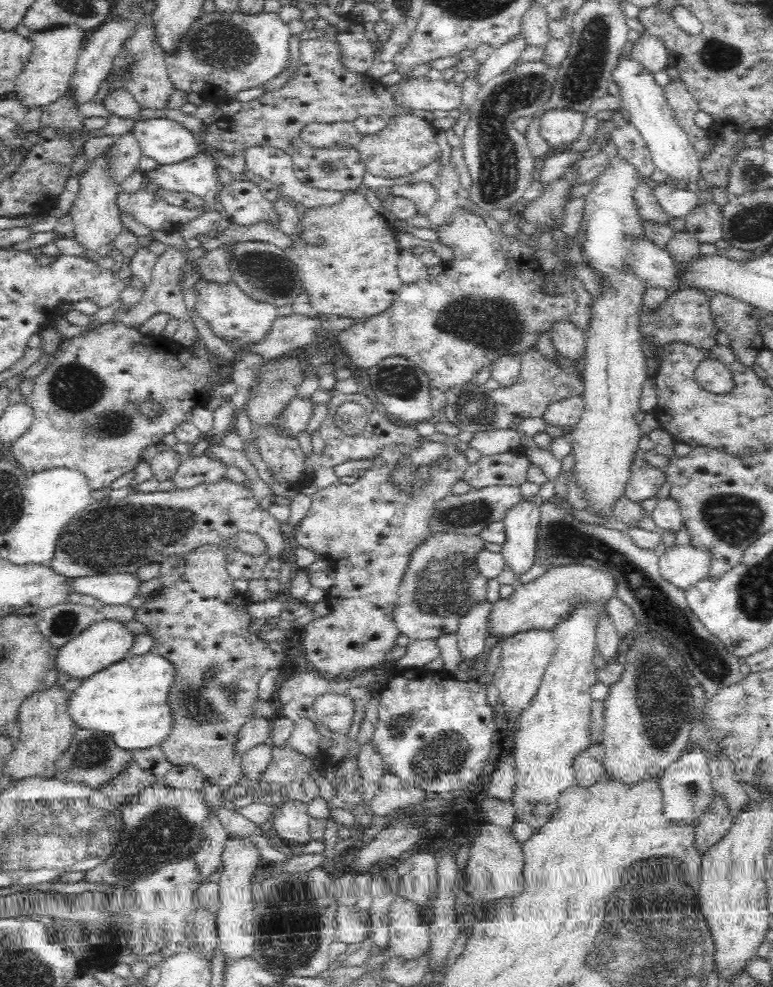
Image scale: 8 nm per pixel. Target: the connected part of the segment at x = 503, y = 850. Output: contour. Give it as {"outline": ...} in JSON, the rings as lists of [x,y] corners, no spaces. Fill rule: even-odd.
{"outline":[[[481,823],[480,836],[474,840],[468,857],[469,890],[473,898],[482,905],[483,910],[489,901],[516,898],[524,891],[524,860],[521,844],[510,829]]]}

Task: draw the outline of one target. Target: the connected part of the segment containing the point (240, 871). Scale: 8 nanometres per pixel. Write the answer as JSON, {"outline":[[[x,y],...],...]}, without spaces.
{"outline":[[[248,838],[228,839],[222,852],[219,899],[216,916],[218,951],[222,952],[224,964],[230,966],[234,962],[249,958],[254,952],[254,923],[252,920],[251,880],[262,869],[263,861],[255,844]]]}

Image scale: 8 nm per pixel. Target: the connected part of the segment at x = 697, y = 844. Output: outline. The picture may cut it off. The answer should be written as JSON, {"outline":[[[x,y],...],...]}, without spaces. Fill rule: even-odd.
{"outline":[[[715,794],[715,802],[709,814],[706,814],[696,827],[694,832],[694,849],[700,856],[706,855],[712,846],[715,846],[733,826],[734,817],[728,813],[726,804],[720,801],[720,797]]]}

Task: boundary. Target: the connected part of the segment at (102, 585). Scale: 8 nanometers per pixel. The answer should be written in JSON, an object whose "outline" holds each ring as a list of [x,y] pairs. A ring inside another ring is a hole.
{"outline":[[[93,574],[65,577],[63,584],[69,592],[93,596],[109,606],[125,606],[138,594],[140,582],[133,574]]]}

